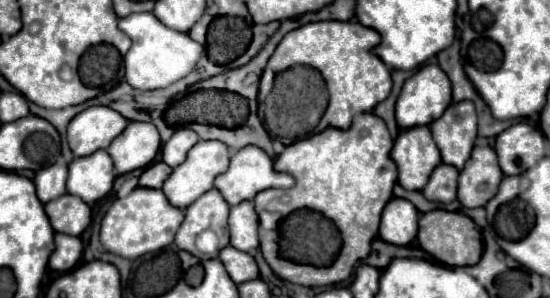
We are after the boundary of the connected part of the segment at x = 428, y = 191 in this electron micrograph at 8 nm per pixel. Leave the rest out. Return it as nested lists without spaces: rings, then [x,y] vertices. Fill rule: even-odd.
[[[448,164],[436,166],[432,172],[426,188],[422,194],[430,202],[440,202],[440,204],[450,204],[456,198],[456,186],[458,186],[458,170]]]

